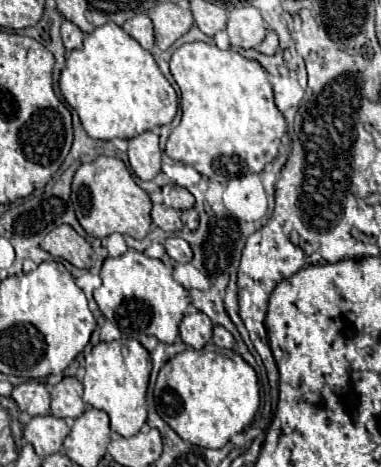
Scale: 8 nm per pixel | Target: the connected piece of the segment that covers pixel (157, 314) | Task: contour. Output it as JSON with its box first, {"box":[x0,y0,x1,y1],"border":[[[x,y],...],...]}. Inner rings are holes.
{"box":[93,250,191,344],"border":[[[127,250],[119,258],[107,258],[99,276],[103,284],[93,292],[95,302],[103,316],[123,330],[125,336],[137,338],[145,332],[157,336],[165,344],[173,344],[179,338],[179,322],[187,314],[191,296],[173,278],[169,266],[161,260],[147,258],[143,252]]]}

